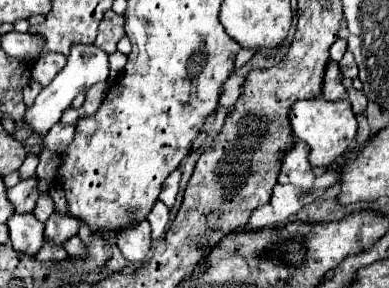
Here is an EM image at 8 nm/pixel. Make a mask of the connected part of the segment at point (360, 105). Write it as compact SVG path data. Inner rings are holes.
M348 89L348 99L352 103L352 109L354 113L364 113L366 111L366 105L368 105L368 99L362 91L356 91L356 89Z

